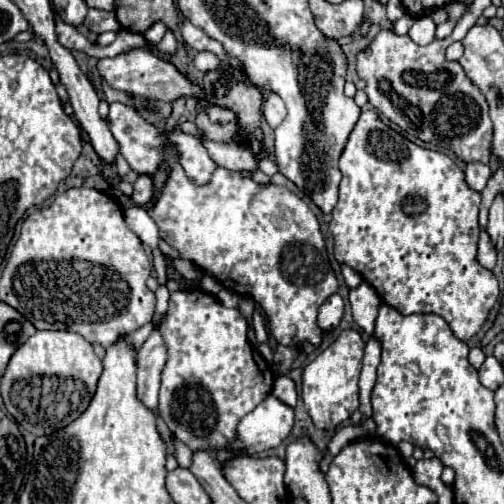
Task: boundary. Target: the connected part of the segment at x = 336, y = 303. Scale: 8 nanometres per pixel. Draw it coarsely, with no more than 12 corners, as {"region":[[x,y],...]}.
{"region":[[332,294],[318,310],[318,326],[326,332],[340,324],[344,302]]}

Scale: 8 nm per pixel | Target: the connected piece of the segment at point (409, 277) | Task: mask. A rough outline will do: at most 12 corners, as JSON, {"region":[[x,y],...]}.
{"region":[[362,112],[340,156],[336,260],[458,340],[500,294],[480,192]]}

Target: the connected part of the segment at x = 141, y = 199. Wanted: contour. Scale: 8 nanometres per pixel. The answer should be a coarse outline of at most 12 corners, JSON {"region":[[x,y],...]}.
{"region":[[140,176],[134,184],[134,200],[144,206],[154,196],[152,178]]}

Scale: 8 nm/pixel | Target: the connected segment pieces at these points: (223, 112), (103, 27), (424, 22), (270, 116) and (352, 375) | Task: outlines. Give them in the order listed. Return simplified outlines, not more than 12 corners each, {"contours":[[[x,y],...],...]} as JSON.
{"contours":[[[210,106],[208,116],[216,122],[238,122],[232,110]],[[90,8],[86,28],[94,34],[120,32],[114,12]],[[418,18],[408,34],[416,44],[434,40],[432,18]],[[274,92],[264,102],[262,114],[272,128],[286,118],[286,106]],[[346,328],[304,366],[302,400],[334,430],[360,406],[364,346]]]}

